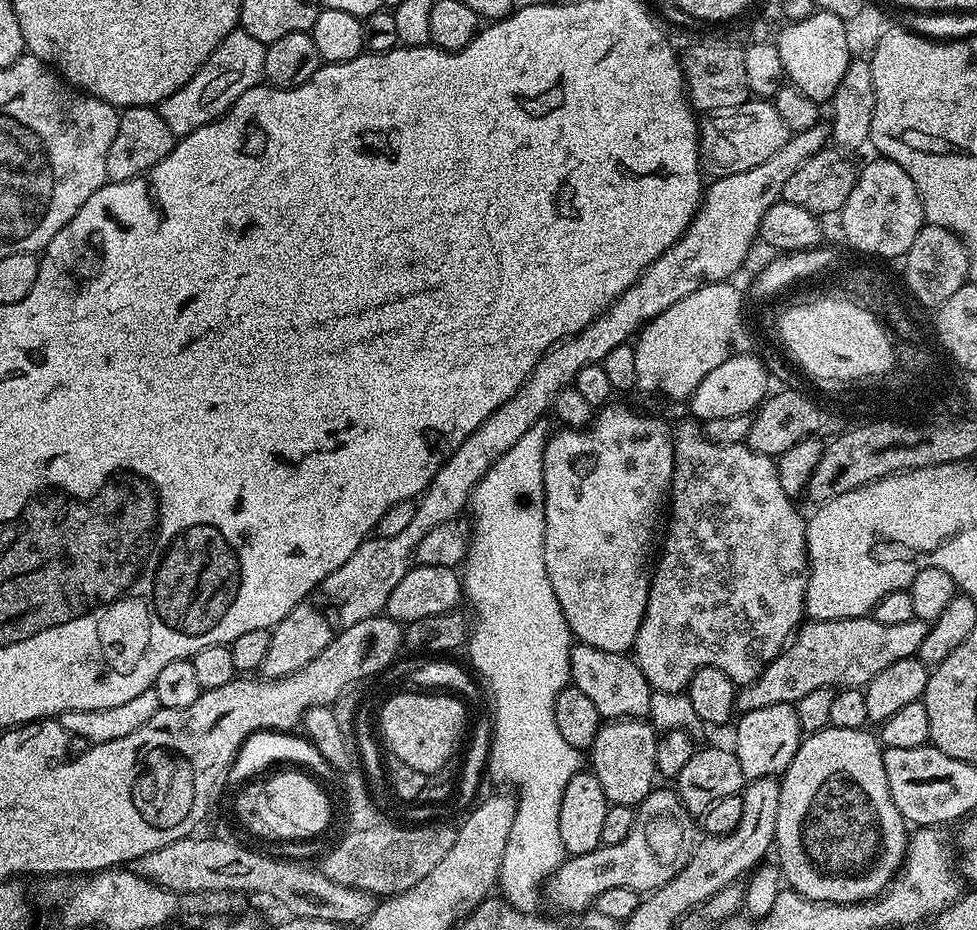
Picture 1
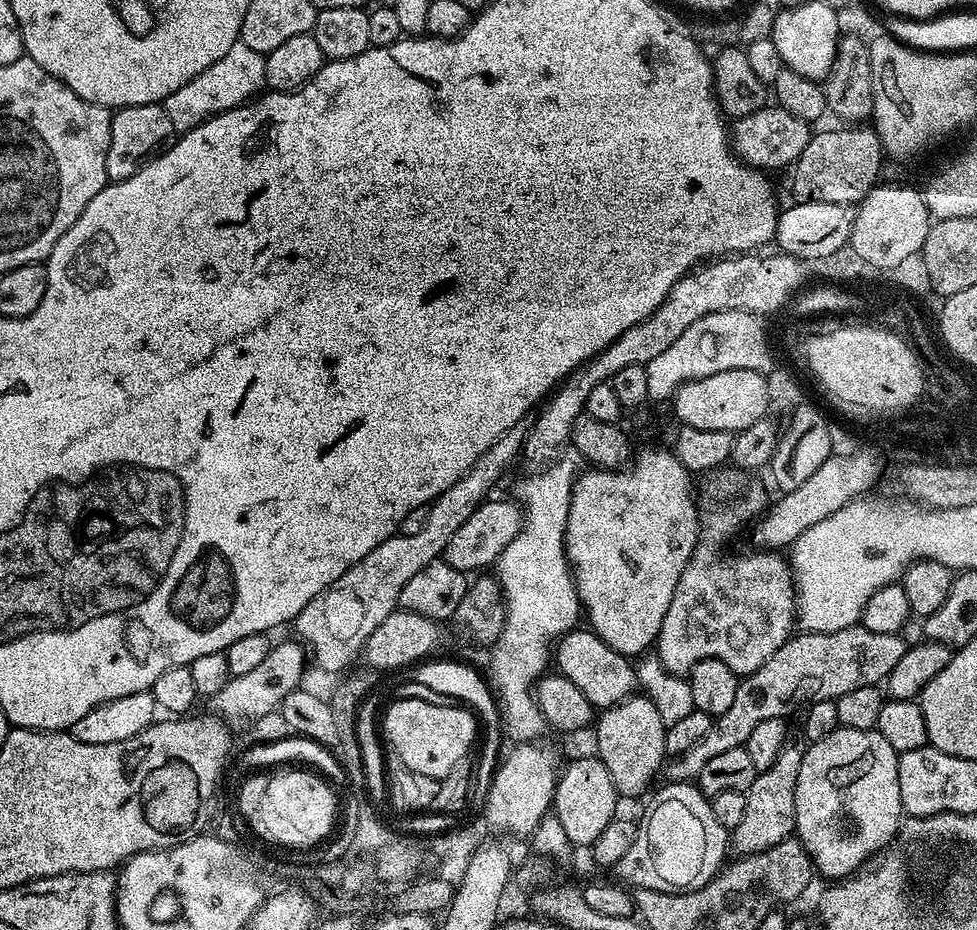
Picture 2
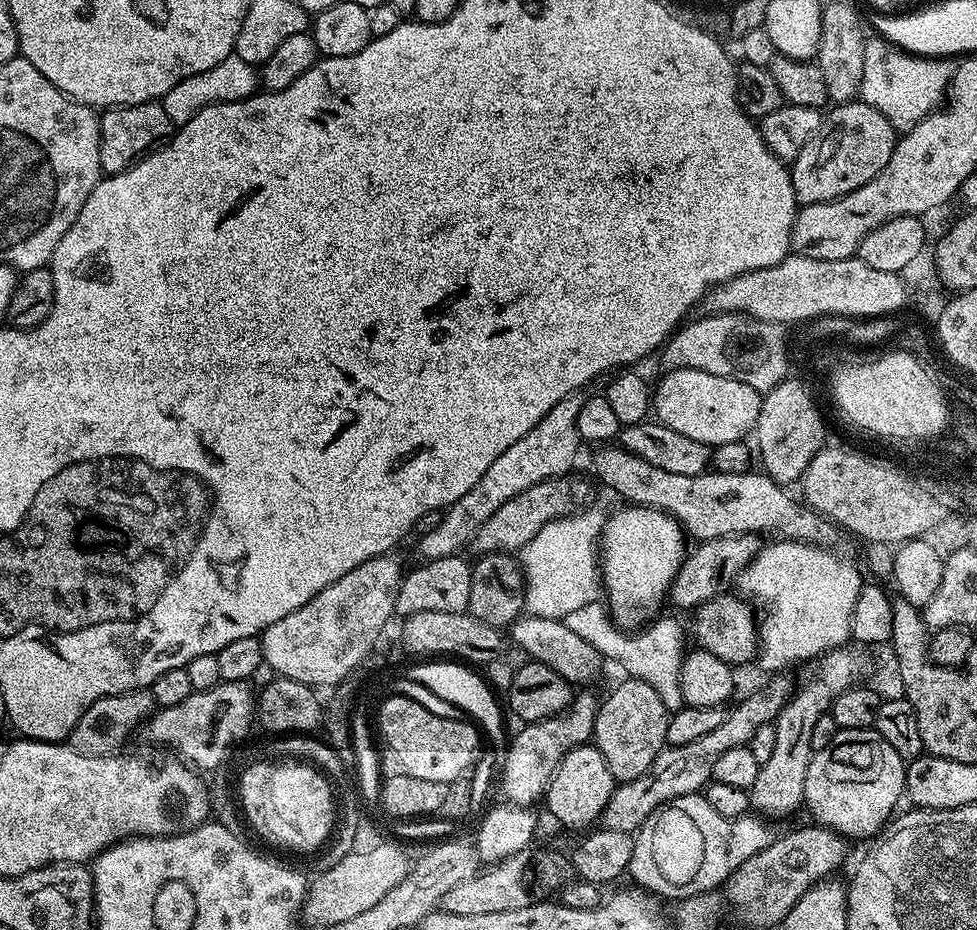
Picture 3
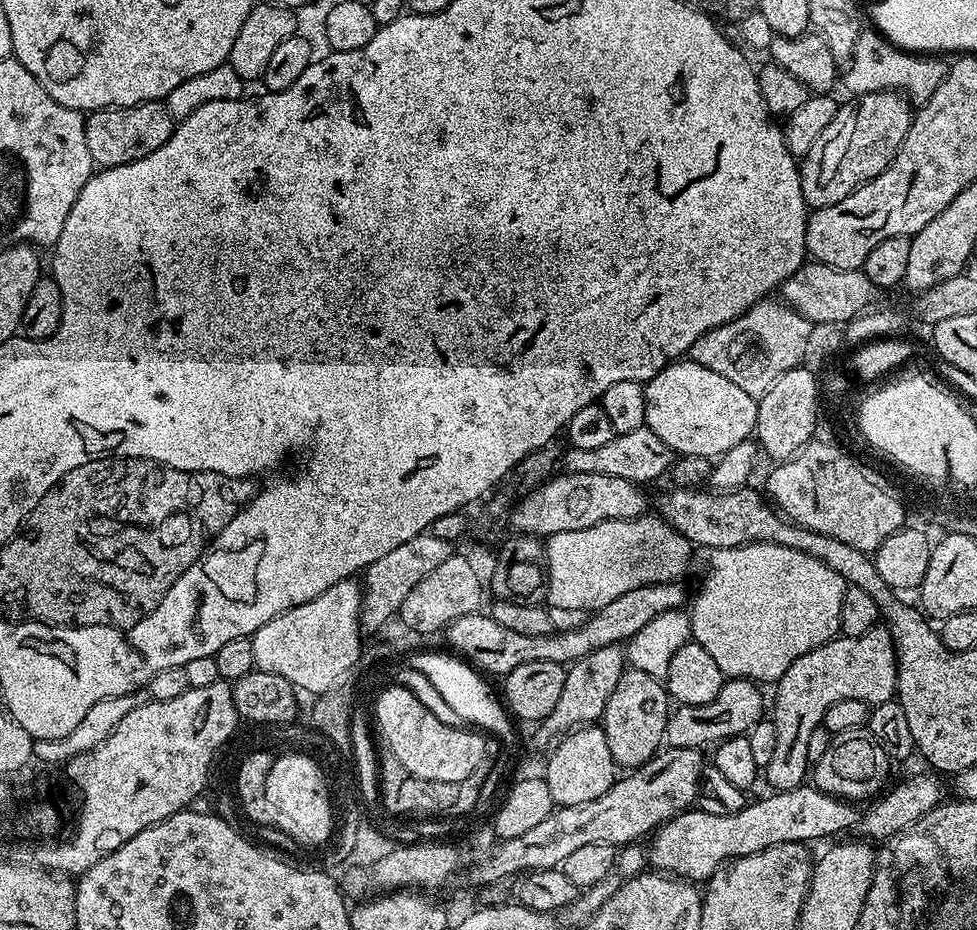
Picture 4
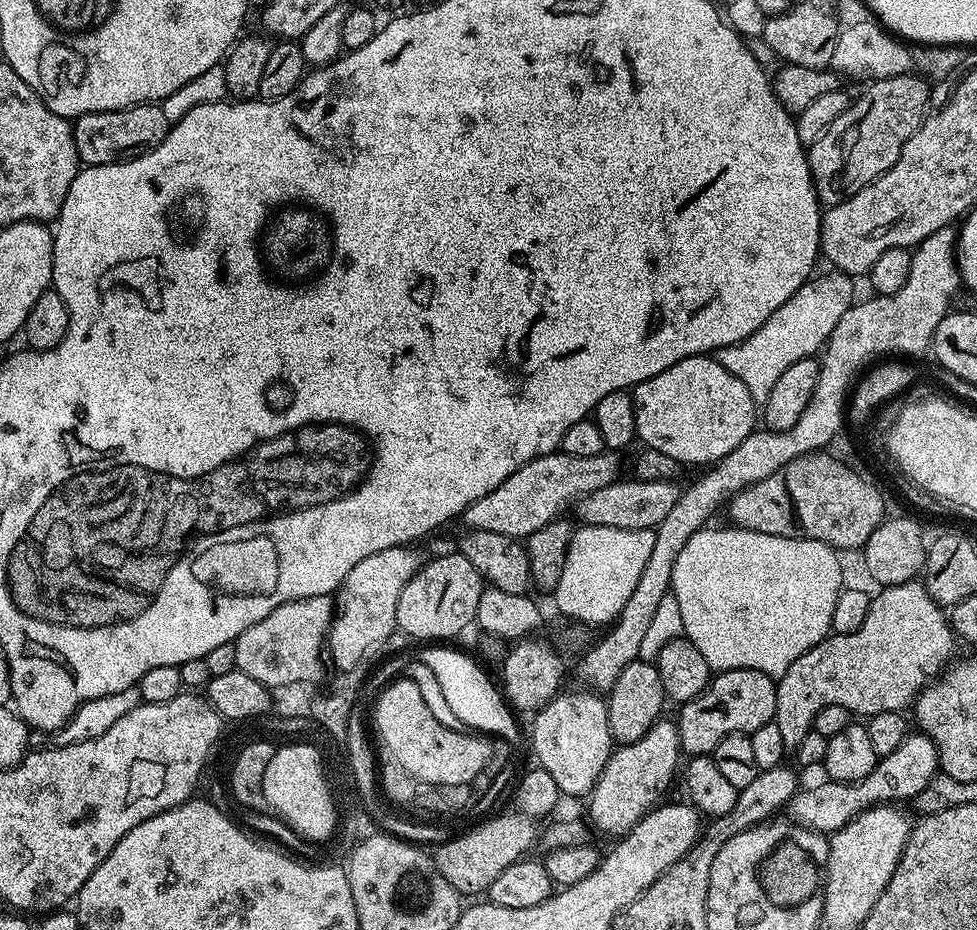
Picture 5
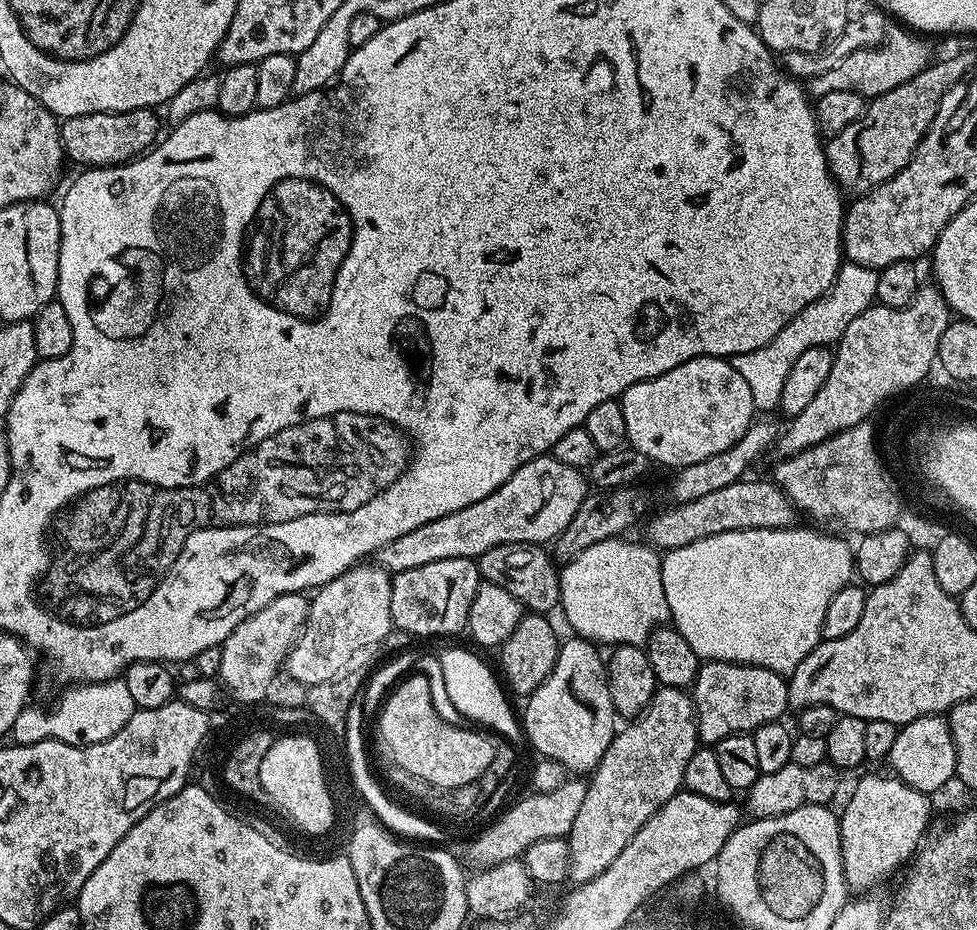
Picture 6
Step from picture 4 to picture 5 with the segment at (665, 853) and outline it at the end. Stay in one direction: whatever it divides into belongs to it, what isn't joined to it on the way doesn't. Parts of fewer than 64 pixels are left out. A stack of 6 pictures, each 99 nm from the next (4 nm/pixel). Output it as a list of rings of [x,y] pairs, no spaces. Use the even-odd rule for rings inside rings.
[[[916,730],[905,738],[902,746],[898,746],[898,750],[894,750],[894,754],[886,754],[879,757],[874,770],[870,770],[870,774],[866,774],[866,778],[861,780],[833,780],[828,778],[825,779],[825,784],[816,784],[813,788],[801,787],[788,804],[786,812],[794,824],[801,824],[804,828],[813,828],[815,832],[821,834],[831,834],[842,830],[842,826],[849,824],[853,818],[865,812],[867,808],[877,808],[879,804],[904,802],[900,800],[915,801],[916,796],[921,794],[922,790],[926,789],[926,787],[930,786],[931,780],[939,772],[940,758],[934,742],[929,736],[925,736],[923,732]]]

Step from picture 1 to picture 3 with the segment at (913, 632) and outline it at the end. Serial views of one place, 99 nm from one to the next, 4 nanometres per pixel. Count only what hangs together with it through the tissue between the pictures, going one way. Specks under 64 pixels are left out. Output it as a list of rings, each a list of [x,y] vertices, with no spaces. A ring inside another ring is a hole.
[[[776,674],[760,693],[752,692],[733,712],[724,717],[722,726],[710,730],[698,738],[698,742],[686,742],[686,746],[665,746],[653,764],[644,774],[632,781],[617,783],[610,794],[610,802],[604,808],[603,827],[619,832],[635,833],[646,822],[646,818],[656,808],[665,807],[669,802],[679,801],[686,796],[703,793],[712,780],[714,762],[718,762],[718,754],[726,754],[726,750],[745,747],[758,731],[758,726],[770,724],[782,710],[782,706],[792,697],[794,683],[788,674]]]

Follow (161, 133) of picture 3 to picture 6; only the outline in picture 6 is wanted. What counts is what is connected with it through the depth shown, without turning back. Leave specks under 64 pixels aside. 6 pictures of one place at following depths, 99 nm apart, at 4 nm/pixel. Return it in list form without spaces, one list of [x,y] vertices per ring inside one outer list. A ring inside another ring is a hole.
[[[135,108],[125,112],[95,112],[61,119],[60,141],[64,147],[64,155],[71,163],[73,160],[76,164],[84,164],[80,166],[85,169],[127,164],[137,156],[143,156],[157,143],[161,132],[160,120],[156,114],[150,108]]]

